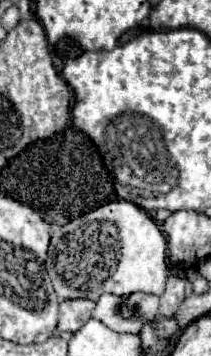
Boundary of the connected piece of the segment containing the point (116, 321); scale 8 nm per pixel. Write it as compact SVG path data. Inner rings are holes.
M131 293L131 295L123 295L123 297L103 295L97 301L97 307L93 309L93 317L117 333L139 333L143 323L151 321L157 313L159 313L159 297L145 295L145 293Z

